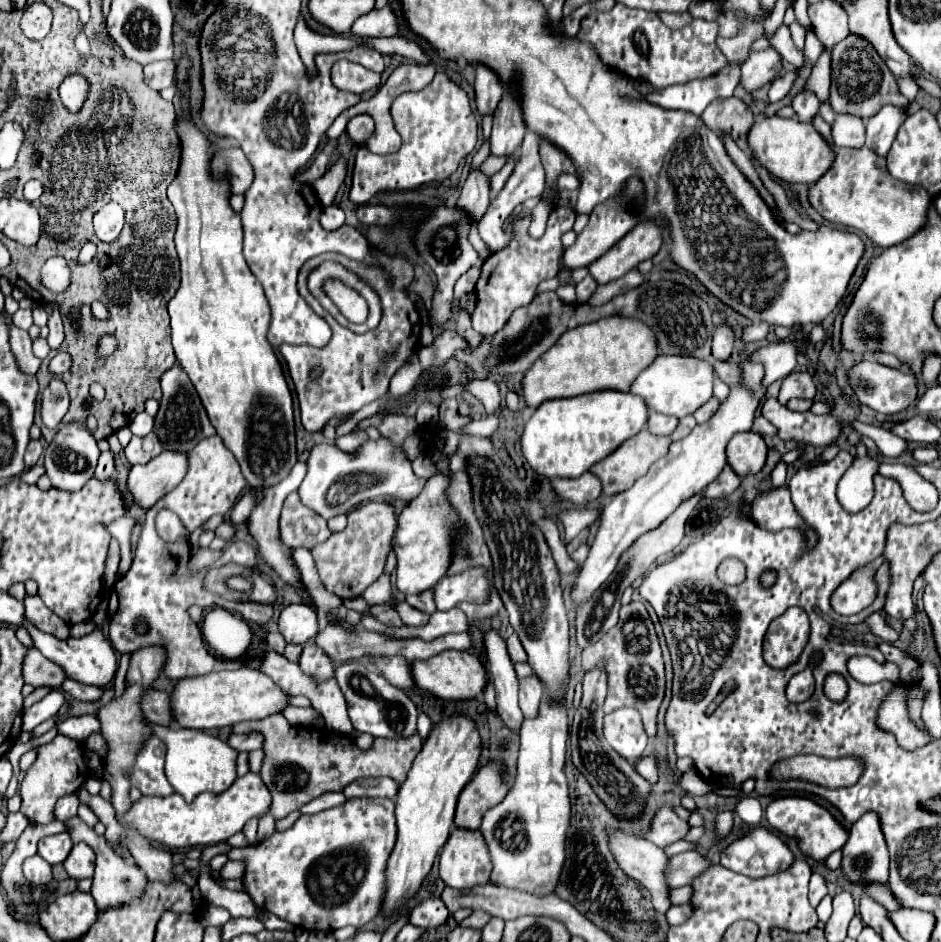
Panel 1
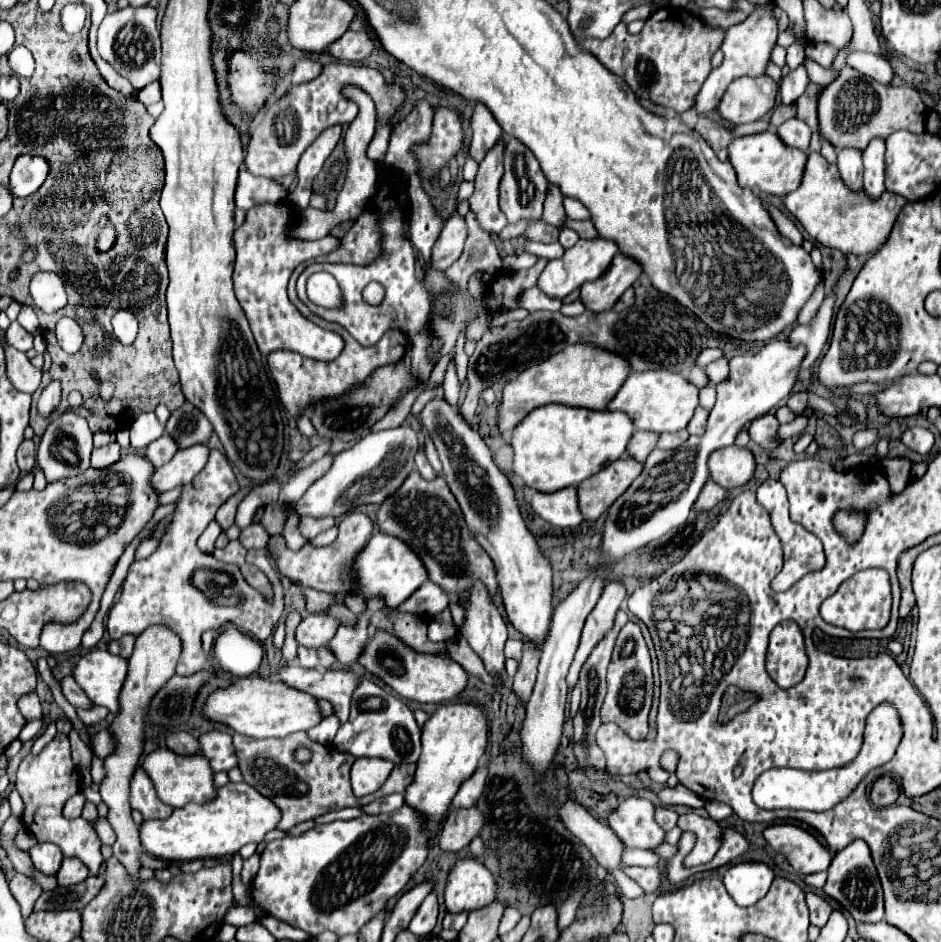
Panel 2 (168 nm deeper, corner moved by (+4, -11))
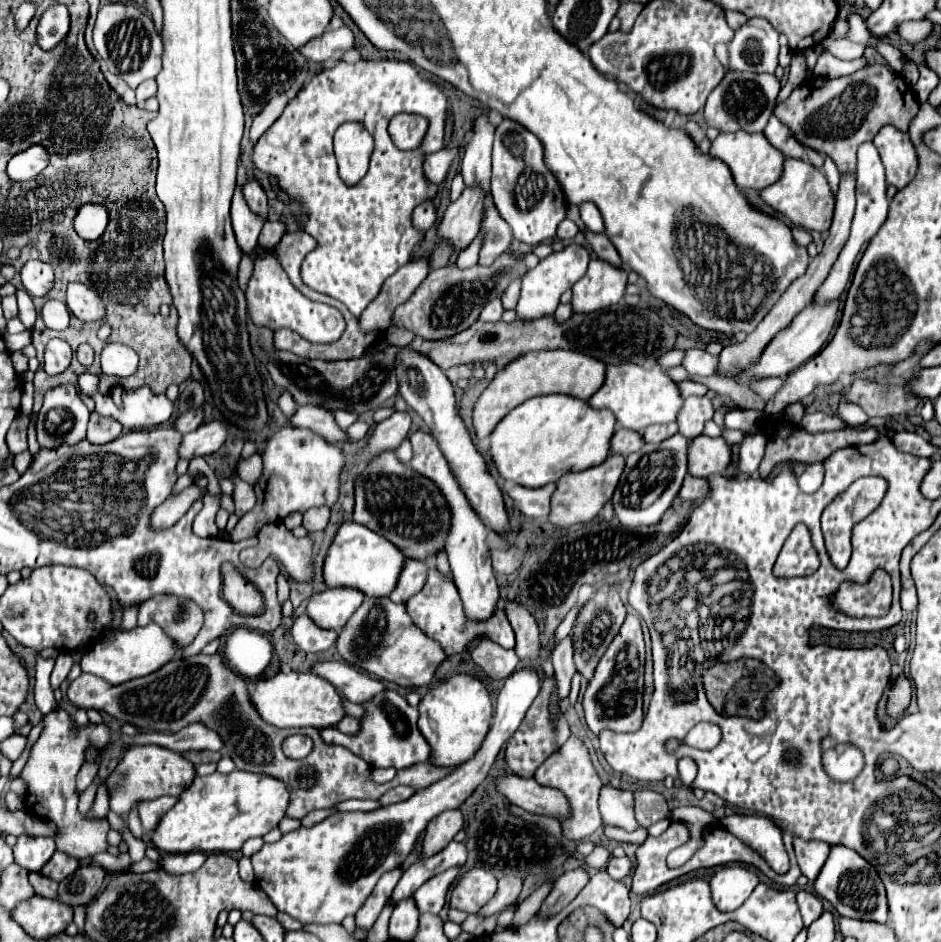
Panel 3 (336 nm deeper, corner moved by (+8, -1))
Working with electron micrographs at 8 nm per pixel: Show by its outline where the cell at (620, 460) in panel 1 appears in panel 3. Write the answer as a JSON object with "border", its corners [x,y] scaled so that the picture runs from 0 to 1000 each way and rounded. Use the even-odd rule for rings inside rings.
{"border":[[[649,481],[639,494],[626,496],[615,502],[603,502],[592,511],[592,521],[588,523],[588,542],[583,553],[592,559],[607,559],[613,555],[624,555],[634,549],[639,538],[649,530],[654,515],[658,513],[658,506],[664,498],[664,485],[658,481]]]}

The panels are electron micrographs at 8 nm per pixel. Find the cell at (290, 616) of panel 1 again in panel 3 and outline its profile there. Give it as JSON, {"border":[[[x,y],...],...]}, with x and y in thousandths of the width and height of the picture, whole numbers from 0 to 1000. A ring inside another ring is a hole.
{"border":[[[345,625],[335,630],[324,646],[324,653],[341,668],[360,670],[367,666],[369,657],[379,649],[386,640],[386,630],[379,625]]]}

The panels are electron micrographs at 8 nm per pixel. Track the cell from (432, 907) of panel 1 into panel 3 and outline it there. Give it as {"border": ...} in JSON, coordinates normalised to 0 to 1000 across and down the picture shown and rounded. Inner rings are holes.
{"border":[[[488,920],[475,923],[473,927],[462,929],[460,933],[456,933],[454,937],[450,937],[450,939],[441,946],[439,954],[441,954],[441,961],[443,961],[445,969],[462,969],[462,971],[464,971],[464,969],[471,965],[475,944],[477,944],[477,939],[484,935],[486,927],[488,927]]]}

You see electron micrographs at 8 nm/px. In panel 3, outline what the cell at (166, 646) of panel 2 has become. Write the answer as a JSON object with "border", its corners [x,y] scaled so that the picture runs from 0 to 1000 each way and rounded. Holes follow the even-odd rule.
{"border":[[[160,634],[148,644],[148,666],[167,661],[194,691],[211,672],[216,663],[216,651],[203,638],[190,638],[190,634]]]}

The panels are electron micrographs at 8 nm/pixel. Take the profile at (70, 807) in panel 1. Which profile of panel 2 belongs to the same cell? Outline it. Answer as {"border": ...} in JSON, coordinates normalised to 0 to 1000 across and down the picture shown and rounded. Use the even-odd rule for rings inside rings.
{"border":[[[84,840],[82,844],[78,844],[73,850],[71,850],[71,855],[69,855],[69,859],[67,859],[67,865],[71,867],[71,869],[80,869],[80,867],[84,867],[86,865],[86,859],[88,859],[88,855],[90,855],[90,844],[88,844],[88,840]]]}

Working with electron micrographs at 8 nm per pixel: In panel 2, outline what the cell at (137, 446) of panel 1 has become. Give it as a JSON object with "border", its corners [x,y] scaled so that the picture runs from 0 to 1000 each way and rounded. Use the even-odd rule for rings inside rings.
{"border":[[[173,462],[156,475],[156,485],[165,496],[171,496],[177,489],[182,489],[188,479],[190,479],[190,472],[186,470],[186,466],[182,466],[182,462]]]}

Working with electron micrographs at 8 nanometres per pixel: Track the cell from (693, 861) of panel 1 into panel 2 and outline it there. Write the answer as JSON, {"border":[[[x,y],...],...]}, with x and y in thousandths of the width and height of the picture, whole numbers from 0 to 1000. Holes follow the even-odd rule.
{"border":[[[664,920],[662,927],[668,929],[675,937],[679,937],[685,948],[698,946],[700,937],[705,935],[705,927],[696,920]]]}

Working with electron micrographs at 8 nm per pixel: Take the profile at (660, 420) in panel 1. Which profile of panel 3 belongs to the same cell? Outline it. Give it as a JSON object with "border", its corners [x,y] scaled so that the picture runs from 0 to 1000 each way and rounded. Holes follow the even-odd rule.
{"border":[[[658,453],[649,466],[649,481],[660,481],[660,483],[668,483],[673,479],[679,479],[683,475],[683,462],[679,458],[673,455],[662,455]]]}

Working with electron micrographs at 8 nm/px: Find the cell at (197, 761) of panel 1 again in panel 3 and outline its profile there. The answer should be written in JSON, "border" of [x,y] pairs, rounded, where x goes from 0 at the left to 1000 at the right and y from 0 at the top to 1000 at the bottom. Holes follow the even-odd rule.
{"border":[[[141,791],[126,808],[120,821],[112,827],[118,844],[118,859],[124,865],[135,865],[148,850],[160,850],[173,844],[192,844],[207,827],[207,814],[194,801],[169,791]]]}

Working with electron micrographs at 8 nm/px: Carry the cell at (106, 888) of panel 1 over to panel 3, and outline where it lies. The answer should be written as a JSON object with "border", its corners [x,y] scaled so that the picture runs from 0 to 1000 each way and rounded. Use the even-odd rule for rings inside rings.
{"border":[[[69,753],[54,755],[46,759],[44,763],[46,776],[37,791],[33,793],[31,808],[27,810],[22,818],[22,827],[29,831],[29,846],[27,857],[37,867],[52,872],[61,878],[58,895],[61,901],[71,906],[80,912],[97,912],[103,906],[109,906],[114,901],[114,882],[116,872],[92,867],[82,859],[82,838],[80,838],[80,823],[84,814],[88,812],[88,799],[95,791],[109,793],[116,787],[116,774],[112,770],[99,770],[99,772],[84,772],[82,778],[75,776],[75,765]]]}

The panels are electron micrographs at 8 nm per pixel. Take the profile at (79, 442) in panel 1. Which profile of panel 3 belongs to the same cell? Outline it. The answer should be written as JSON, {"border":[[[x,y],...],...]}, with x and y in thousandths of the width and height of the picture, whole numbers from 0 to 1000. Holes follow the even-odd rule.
{"border":[[[63,409],[48,417],[46,432],[39,441],[39,468],[44,477],[61,477],[65,472],[82,472],[90,466],[92,449],[95,449],[95,434],[86,426],[86,419],[82,417],[82,411],[78,409]]]}

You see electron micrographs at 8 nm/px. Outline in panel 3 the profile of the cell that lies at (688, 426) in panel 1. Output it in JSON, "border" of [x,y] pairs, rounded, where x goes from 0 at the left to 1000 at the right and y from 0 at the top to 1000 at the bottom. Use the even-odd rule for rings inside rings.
{"border":[[[711,449],[711,451],[692,451],[683,458],[683,466],[685,470],[700,470],[713,462],[719,460],[719,451]]]}

